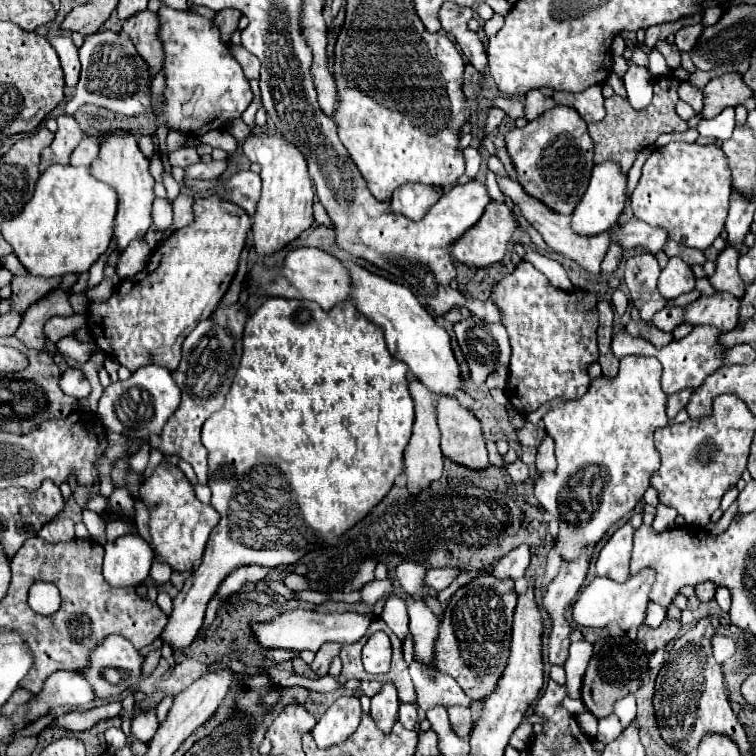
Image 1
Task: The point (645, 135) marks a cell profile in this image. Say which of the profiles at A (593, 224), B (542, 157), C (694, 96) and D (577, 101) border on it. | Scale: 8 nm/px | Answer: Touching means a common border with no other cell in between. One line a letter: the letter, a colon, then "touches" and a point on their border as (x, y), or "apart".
A: touches (616, 164)
B: touches (592, 142)
C: touches (678, 92)
D: touches (605, 113)

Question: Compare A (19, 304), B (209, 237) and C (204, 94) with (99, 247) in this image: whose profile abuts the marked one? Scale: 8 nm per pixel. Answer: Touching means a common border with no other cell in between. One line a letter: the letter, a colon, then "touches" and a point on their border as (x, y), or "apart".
A: touches (44, 276)
B: apart
C: apart

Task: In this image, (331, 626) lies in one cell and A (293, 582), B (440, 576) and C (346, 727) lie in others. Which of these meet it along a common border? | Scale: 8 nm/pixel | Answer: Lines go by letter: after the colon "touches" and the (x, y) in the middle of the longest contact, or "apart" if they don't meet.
A: apart
B: apart
C: apart

